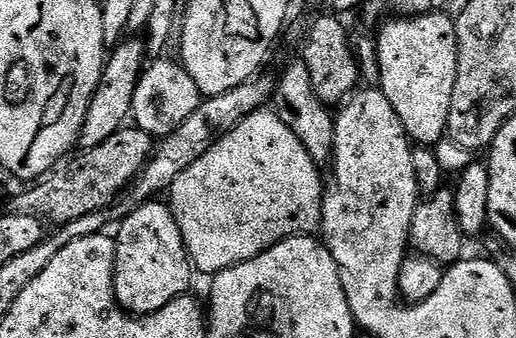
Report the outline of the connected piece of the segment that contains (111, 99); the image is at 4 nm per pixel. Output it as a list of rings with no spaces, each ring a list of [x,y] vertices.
[[[125,38],[114,48],[117,49],[114,52],[112,49],[108,53],[105,69],[101,71],[101,80],[97,83],[97,93],[93,95],[85,125],[81,128],[79,144],[82,149],[94,148],[107,142],[107,138],[111,138],[111,134],[115,134],[120,128],[126,127],[133,110],[135,86],[147,64],[145,42],[141,38]]]

